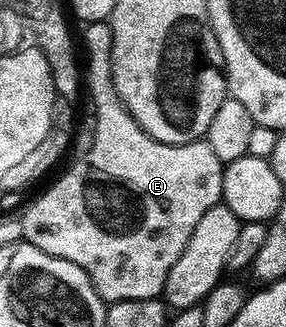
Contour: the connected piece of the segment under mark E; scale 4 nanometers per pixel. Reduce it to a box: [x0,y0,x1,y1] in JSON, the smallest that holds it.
[21,21,224,304]

